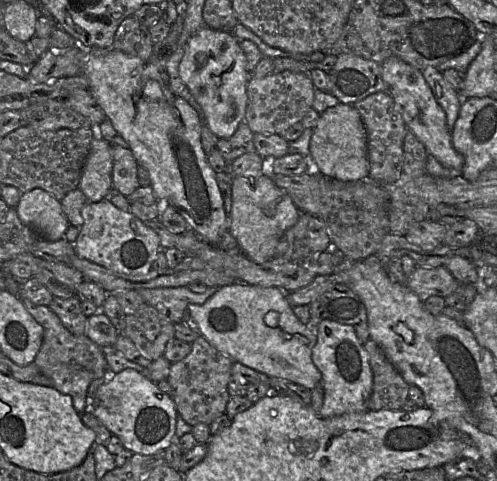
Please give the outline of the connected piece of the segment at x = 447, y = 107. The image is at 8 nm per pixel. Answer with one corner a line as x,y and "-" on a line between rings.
429,66
421,71
425,81
431,88
435,99
446,114
446,124
451,131
458,116
463,99
458,91
448,83
437,67

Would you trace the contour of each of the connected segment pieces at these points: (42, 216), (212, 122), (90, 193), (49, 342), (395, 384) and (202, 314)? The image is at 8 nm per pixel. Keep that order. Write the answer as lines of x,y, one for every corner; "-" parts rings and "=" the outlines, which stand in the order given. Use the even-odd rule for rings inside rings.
41,188
22,193
16,211
23,224
49,241
62,239
70,225
61,202
=
205,26
188,39
179,64
179,74
201,106
205,122
219,138
229,139
244,122
247,107
247,85
251,75
246,68
240,40
233,32
=
97,135
91,143
79,183
79,189
88,202
95,203
105,199
113,188
112,169
111,144
=
22,298
22,301
31,316
43,327
43,343
34,360
39,372
51,379
56,390
72,397
78,414
87,412
88,387
92,381
103,378
108,370
102,347
87,335
69,332
48,306
34,305
26,298
=
371,339
363,345
368,353
370,366
373,372
373,387
367,407
369,410
402,410
402,405
409,398
409,386
387,359
381,348
=
235,281
234,284
217,288
203,304
189,304
186,309
197,323
198,332
234,362
239,362
269,377
287,379
310,390
321,384
321,373
312,361
312,349
317,340
317,331
309,329
297,318
284,290

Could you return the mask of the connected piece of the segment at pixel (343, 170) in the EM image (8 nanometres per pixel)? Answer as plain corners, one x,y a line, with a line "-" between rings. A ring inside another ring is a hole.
339,103
321,113
316,126
313,128
309,158
313,167
309,172
319,172
325,177
339,181
357,182
368,178
367,134
361,116
352,104

